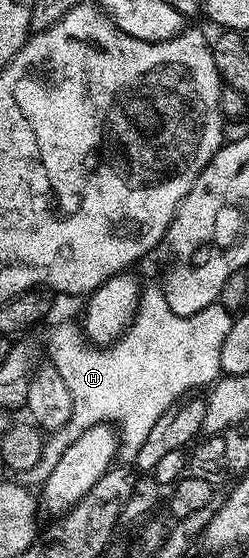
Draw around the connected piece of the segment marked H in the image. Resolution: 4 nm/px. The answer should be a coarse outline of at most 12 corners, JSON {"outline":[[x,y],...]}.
{"outline":[[161,286],[109,345],[56,324],[70,420],[17,482],[45,483],[89,427],[137,460],[152,425],[222,375],[231,312],[172,313]]}

